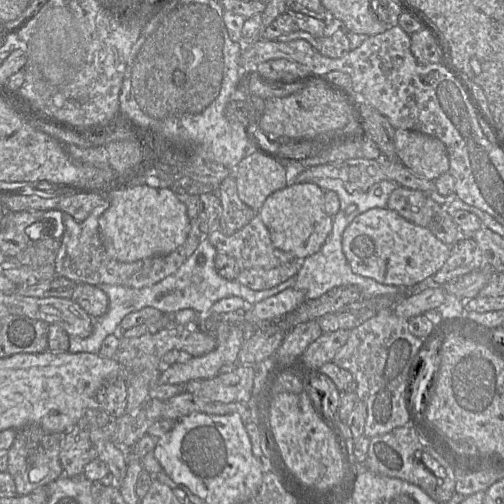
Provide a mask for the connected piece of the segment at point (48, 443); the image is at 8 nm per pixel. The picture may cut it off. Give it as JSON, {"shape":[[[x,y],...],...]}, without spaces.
{"shape":[[[36,424],[16,431],[13,445],[8,450],[8,472],[15,482],[17,495],[25,496],[38,488],[47,487],[64,474],[59,459],[63,436],[62,433],[46,432]]]}

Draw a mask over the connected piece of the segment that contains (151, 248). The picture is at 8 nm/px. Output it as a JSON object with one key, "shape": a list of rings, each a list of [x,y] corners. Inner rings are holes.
{"shape":[[[122,185],[105,194],[108,208],[98,219],[103,246],[110,257],[120,262],[166,255],[186,240],[190,223],[185,204],[168,188],[148,185]]]}

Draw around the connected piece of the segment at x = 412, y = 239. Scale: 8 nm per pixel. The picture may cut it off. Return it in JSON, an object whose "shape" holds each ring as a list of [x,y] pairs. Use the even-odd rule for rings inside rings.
{"shape":[[[387,207],[372,208],[356,216],[343,232],[342,249],[355,274],[399,288],[412,288],[431,278],[444,265],[451,252],[451,246],[441,242],[428,228],[407,221]]]}

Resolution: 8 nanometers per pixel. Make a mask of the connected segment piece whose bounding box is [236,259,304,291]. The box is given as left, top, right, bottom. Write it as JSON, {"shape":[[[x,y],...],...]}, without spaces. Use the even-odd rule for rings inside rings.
{"shape":[[[294,259],[288,264],[272,269],[242,269],[237,276],[236,281],[251,290],[267,290],[295,276],[301,269],[303,260],[304,259]]]}

